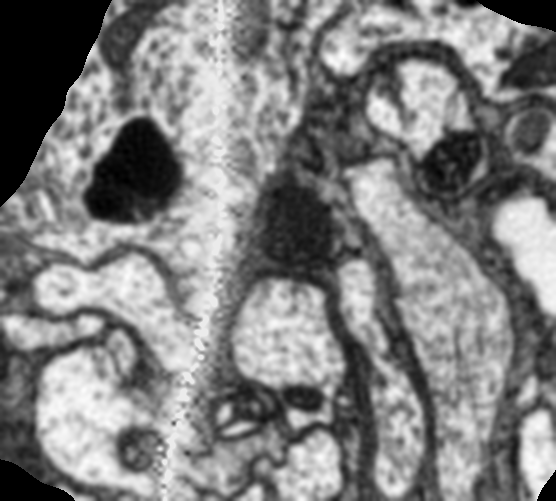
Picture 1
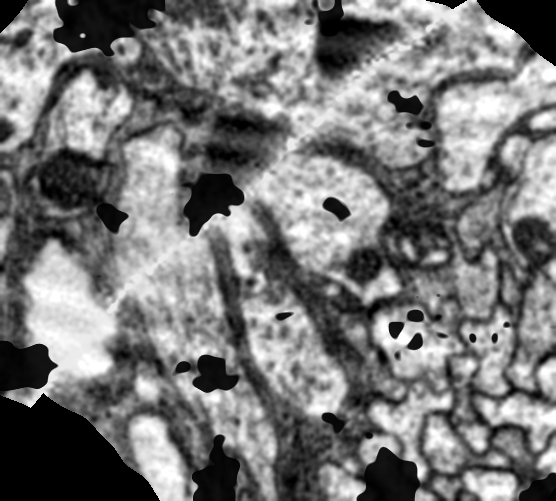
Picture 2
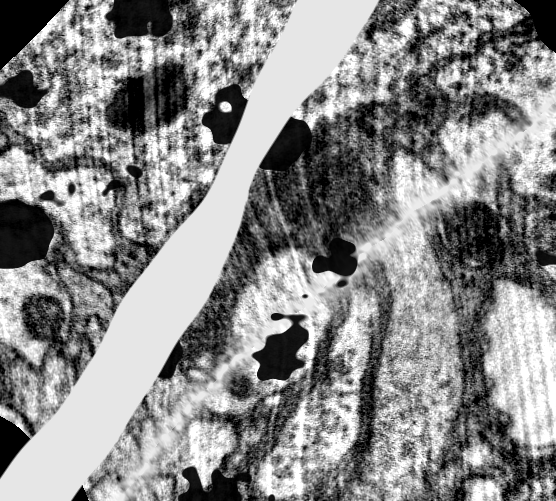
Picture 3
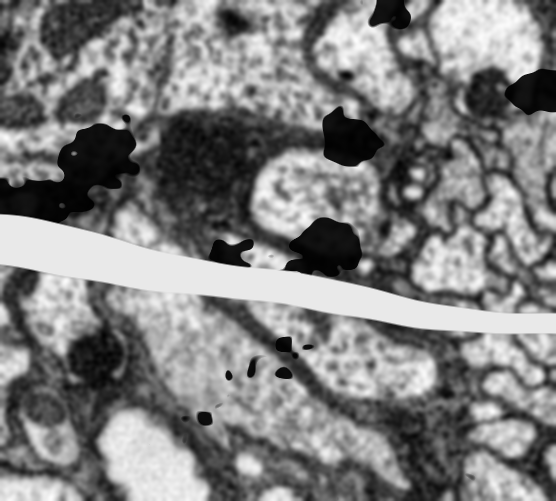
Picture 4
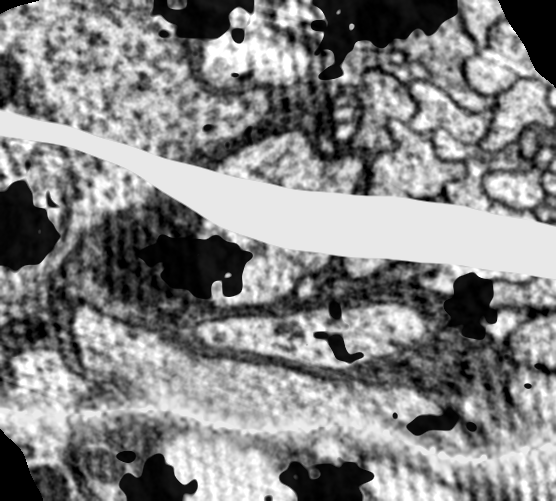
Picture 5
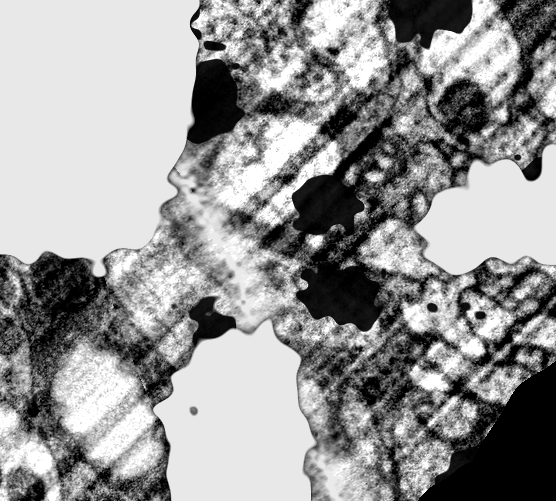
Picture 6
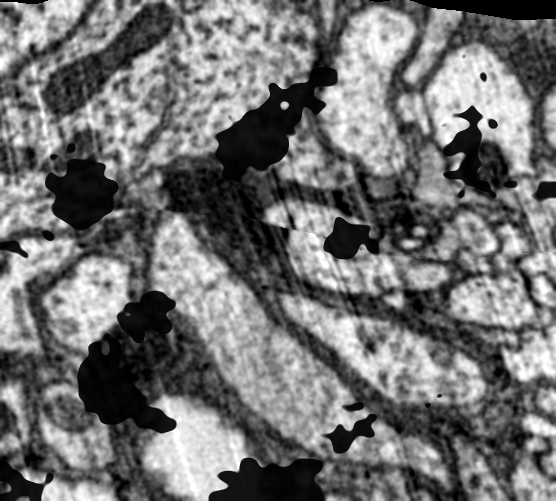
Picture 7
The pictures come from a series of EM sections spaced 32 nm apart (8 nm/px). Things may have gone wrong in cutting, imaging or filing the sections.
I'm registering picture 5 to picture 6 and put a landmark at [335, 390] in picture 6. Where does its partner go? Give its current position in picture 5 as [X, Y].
[429, 387]

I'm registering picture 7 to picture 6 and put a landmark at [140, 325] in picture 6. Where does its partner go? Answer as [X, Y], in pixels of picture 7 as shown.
[248, 402]

